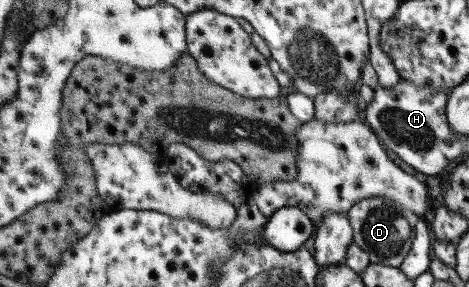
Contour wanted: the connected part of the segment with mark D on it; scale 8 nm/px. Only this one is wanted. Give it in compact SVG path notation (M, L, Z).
M369 196L357 202L346 212L352 230L352 243L367 253L370 263L397 265L409 250L413 238L413 227L419 217L408 212L401 204L388 203L381 196Z

